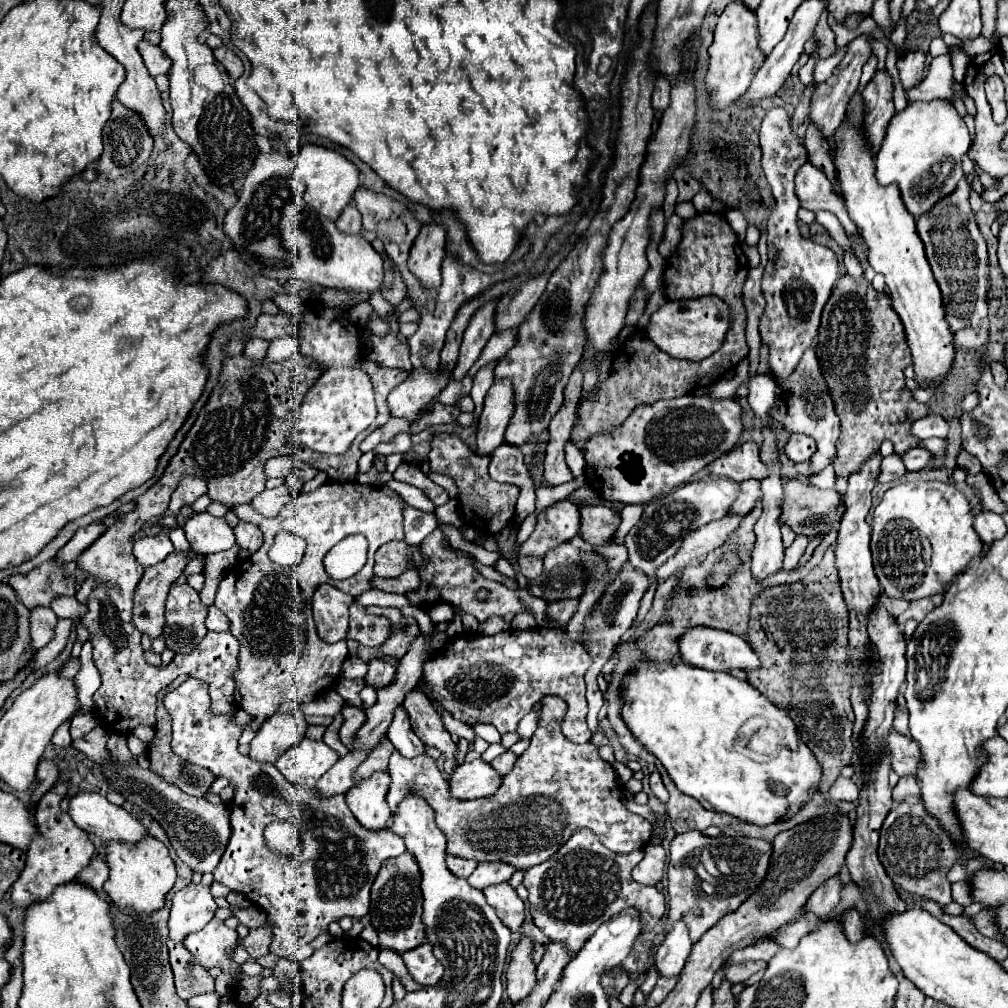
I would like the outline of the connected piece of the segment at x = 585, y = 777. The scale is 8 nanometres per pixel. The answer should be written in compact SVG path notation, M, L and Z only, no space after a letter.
M544 696L540 704L542 704L540 720L534 736L530 738L530 746L526 748L522 756L518 756L516 760L518 766L512 768L502 778L498 792L486 798L468 800L468 802L454 800L448 794L448 780L440 776L434 758L430 758L428 754L416 756L416 758L404 758L400 752L394 752L390 756L390 766L388 766L392 784L386 794L386 802L392 814L396 814L396 808L400 806L400 800L404 800L404 796L410 796L410 794L422 796L428 802L428 806L436 812L436 824L448 840L448 854L466 858L466 860L476 860L476 862L506 862L506 864L512 864L516 870L528 870L548 860L562 844L566 844L566 840L578 828L590 828L598 836L598 840L616 854L630 854L634 850L642 850L650 842L652 824L646 818L632 814L626 808L624 786L620 784L616 770L598 756L596 744L592 742L574 744L562 734L560 724L568 708L564 700L560 700L558 696Z

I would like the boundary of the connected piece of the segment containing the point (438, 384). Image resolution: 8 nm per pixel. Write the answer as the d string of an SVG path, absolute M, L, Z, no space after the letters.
M416 368L406 382L398 384L390 396L388 396L388 406L392 410L392 416L398 418L408 418L408 420L418 420L418 412L432 400L436 398L442 388L450 382L450 374L440 374L440 372L428 372L426 368Z

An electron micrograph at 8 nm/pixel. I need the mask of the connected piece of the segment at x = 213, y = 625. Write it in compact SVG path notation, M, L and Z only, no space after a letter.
M212 604L208 608L208 618L206 618L206 628L208 630L228 630L228 618L220 612L220 608L216 608L216 604Z

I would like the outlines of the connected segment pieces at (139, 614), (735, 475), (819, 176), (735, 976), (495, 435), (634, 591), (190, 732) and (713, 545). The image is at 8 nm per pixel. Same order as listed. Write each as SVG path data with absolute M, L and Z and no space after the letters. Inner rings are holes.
M192 550L172 552L156 566L146 568L142 580L134 592L134 626L142 634L156 638L164 628L164 602L170 590L170 584L182 574L186 564L194 558Z
M752 440L736 446L732 452L720 456L712 464L706 466L708 474L714 476L728 476L732 480L744 482L748 478L758 478L762 480L768 472L766 466L758 458L758 448Z
M806 162L796 172L796 196L800 198L800 206L808 210L830 210L838 216L848 236L856 236L856 224L850 220L846 212L846 204L838 194L834 194L830 180L826 174L814 164Z
M744 962L744 964L734 964L734 966L728 968L726 978L728 978L730 982L740 984L740 982L744 982L746 978L750 978L754 972L764 970L764 968L766 968L766 962Z
M498 380L484 398L484 408L476 428L476 454L490 454L504 442L504 430L514 412L512 384Z
M624 566L624 572L606 588L600 604L594 608L592 616L586 620L586 630L588 630L588 636L584 640L588 652L592 654L592 666L588 668L586 672L586 700L588 700L588 716L586 716L586 722L588 722L588 728L590 732L594 734L598 730L598 712L604 704L604 698L602 698L602 692L598 688L598 674L602 672L602 666L608 662L614 646L618 644L618 640L622 638L622 634L632 626L634 618L636 618L636 612L638 612L638 604L640 604L640 598L644 596L646 588L648 588L648 576L644 572L638 572L638 570L632 570L632 566Z
M188 678L176 690L168 692L162 702L172 716L174 754L190 764L210 770L216 778L228 778L230 786L234 788L234 796L228 802L232 836L220 864L214 870L214 880L222 882L234 892L242 892L268 914L268 920L272 922L274 928L274 940L270 944L270 952L284 958L292 958L298 946L310 944L316 936L328 932L330 922L340 920L342 916L352 916L352 918L366 916L370 906L370 886L380 870L380 864L390 856L400 856L406 852L402 836L396 836L396 832L392 832L390 828L386 828L384 832L366 832L366 828L348 810L344 802L344 794L320 796L316 788L306 790L288 782L274 764L260 764L258 760L242 756L238 752L238 734L242 734L242 726L228 724L228 718L232 718L232 714L226 716L210 714L208 684L204 684L202 680ZM272 820L298 824L296 828L300 830L302 836L300 854L296 856L272 854L268 844L264 844L264 830Z
M734 514L734 516L724 516L722 520L696 528L696 532L688 534L682 540L682 546L676 552L676 556L672 556L672 560L666 560L666 564L662 564L656 570L656 578L664 580L684 570L686 566L690 566L696 558L706 556L708 552L720 548L738 530L742 520L744 520L744 514Z

